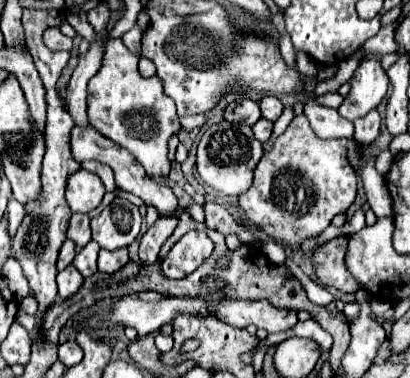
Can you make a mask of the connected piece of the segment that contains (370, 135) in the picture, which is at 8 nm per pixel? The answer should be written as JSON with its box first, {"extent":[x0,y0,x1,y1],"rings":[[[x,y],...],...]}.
{"extent":[353,110,381,144],"rings":[[[371,110],[367,116],[357,118],[353,122],[355,126],[355,140],[361,144],[373,142],[379,136],[379,126],[381,126],[381,118],[377,114],[377,110]]]}

